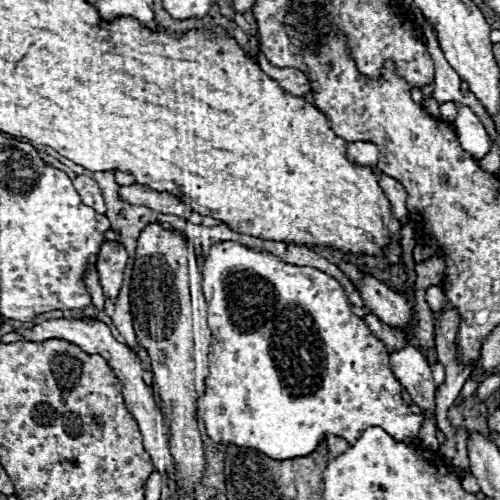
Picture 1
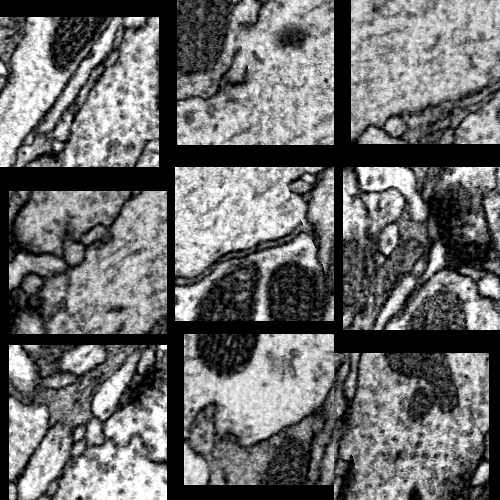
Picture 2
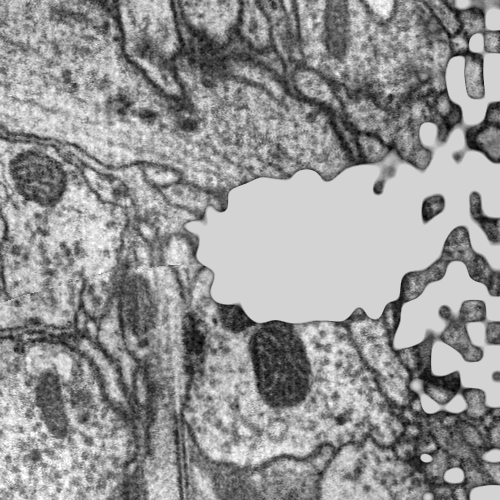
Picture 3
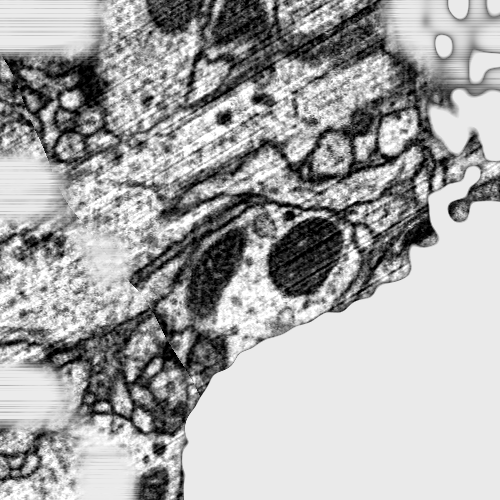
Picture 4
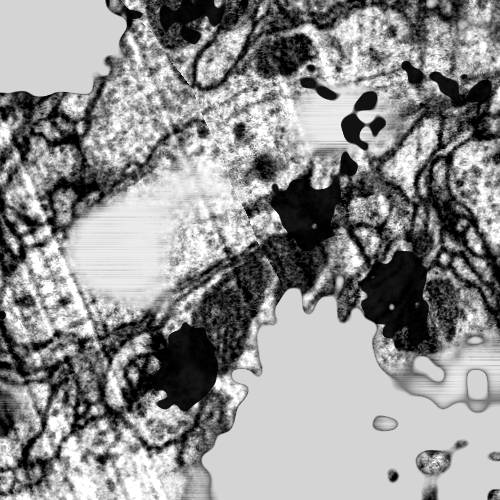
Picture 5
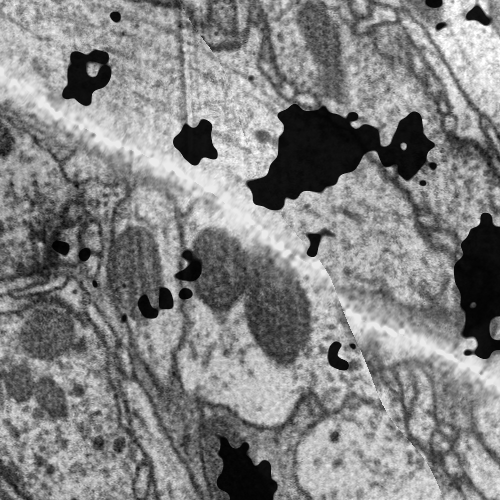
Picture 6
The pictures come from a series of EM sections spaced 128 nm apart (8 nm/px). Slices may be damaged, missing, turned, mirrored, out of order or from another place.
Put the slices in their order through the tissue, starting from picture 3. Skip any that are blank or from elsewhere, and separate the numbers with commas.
3, 1, 6, 2, 5, 4

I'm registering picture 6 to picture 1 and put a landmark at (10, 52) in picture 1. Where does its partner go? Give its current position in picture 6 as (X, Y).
(10, 40)

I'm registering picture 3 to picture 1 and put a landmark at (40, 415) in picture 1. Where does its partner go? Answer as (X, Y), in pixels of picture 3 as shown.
(22, 417)

